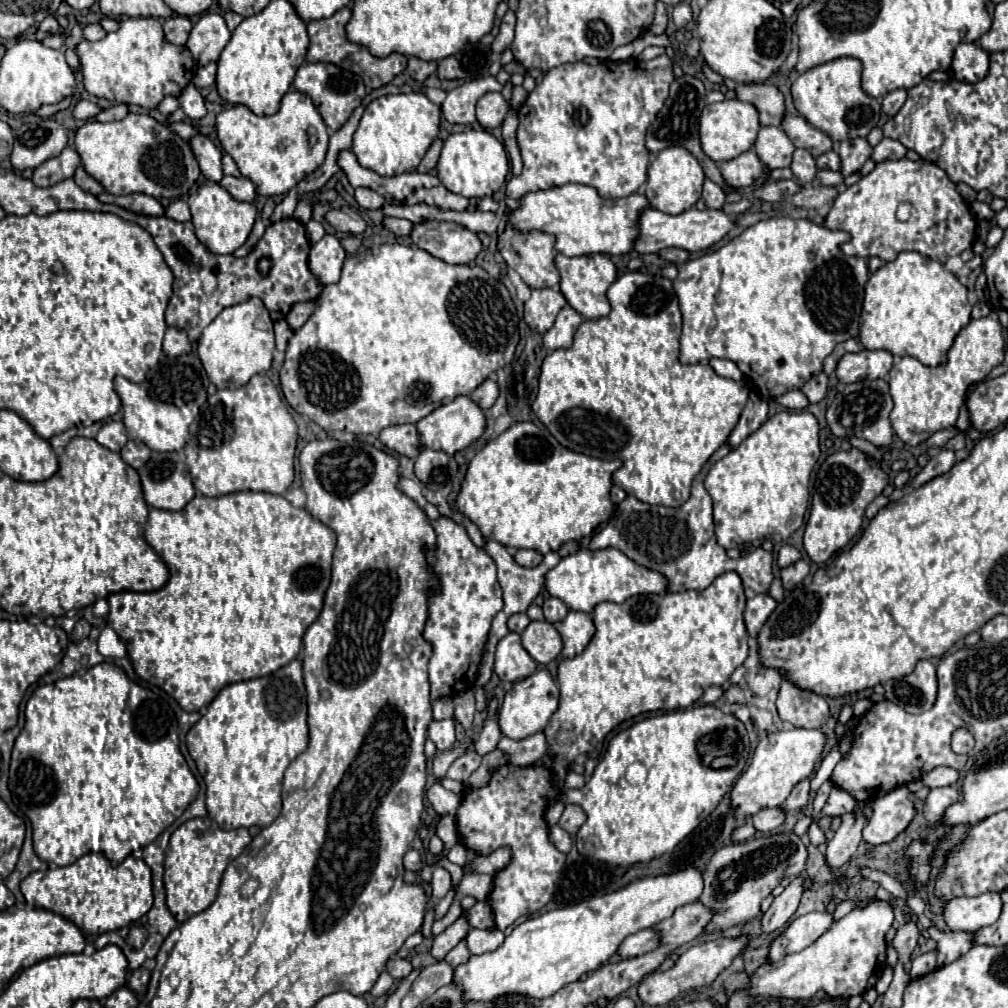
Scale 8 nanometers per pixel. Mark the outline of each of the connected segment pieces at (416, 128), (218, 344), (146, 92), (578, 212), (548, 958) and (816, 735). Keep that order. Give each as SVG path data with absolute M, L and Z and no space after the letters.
M422 92L410 94L388 94L372 100L354 132L352 152L360 166L374 170L380 176L396 176L412 172L422 162L430 144L438 138L442 110Z
M260 298L224 308L202 332L198 340L198 356L216 388L242 388L254 374L266 372L274 354L274 332L266 324L266 308Z
M126 18L122 28L108 32L98 42L82 40L76 48L88 94L110 100L110 104L136 104L156 108L164 96L178 96L194 76L194 60L186 46L166 40L162 22L156 18Z
M566 184L550 190L540 190L540 192L530 192L524 198L520 198L520 208L512 212L510 224L518 230L542 230L550 232L556 236L556 250L562 252L564 256L584 256L584 254L630 254L632 252L632 238L636 238L636 214L640 210L648 210L650 202L644 198L644 194L636 192L626 198L600 198L596 190L590 186L580 186L580 184Z
M690 866L672 874L640 878L616 892L534 916L518 924L498 950L472 956L468 964L458 966L454 982L472 1002L492 1000L502 994L548 998L562 986L580 980L582 974L598 970L616 954L628 934L652 928L656 922L670 918L676 908L698 902L702 888L702 870Z
M792 728L792 730L778 730L768 734L760 740L752 754L752 762L748 770L736 780L732 788L732 806L738 818L752 816L762 808L776 808L780 806L792 788L810 778L814 774L816 762L820 762L822 752L826 746L826 734L822 730L806 730L806 728Z

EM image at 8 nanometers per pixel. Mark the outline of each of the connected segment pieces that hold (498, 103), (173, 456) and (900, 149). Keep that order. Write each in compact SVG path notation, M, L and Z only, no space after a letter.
M488 92L476 104L476 118L484 128L492 130L504 122L508 110L510 106L500 92Z
M152 452L152 458L138 472L140 472L140 480L142 480L144 500L152 508L182 510L196 496L188 468L176 452Z
M882 138L882 142L874 148L872 160L884 162L884 160L900 160L906 154L906 148L898 142L898 140L890 140L890 138Z

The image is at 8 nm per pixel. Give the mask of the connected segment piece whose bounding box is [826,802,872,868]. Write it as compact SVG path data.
M862 802L864 814L856 818L856 814L848 812L842 816L842 824L838 826L834 838L828 842L826 850L826 862L832 868L840 868L844 862L850 860L850 856L856 852L858 844L862 842L862 830L868 824L868 814L872 812L872 802Z

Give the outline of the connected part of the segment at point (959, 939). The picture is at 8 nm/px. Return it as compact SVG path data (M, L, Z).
M932 926L930 938L934 938L938 944L938 966L952 964L956 958L960 958L974 946L974 932L940 932Z

